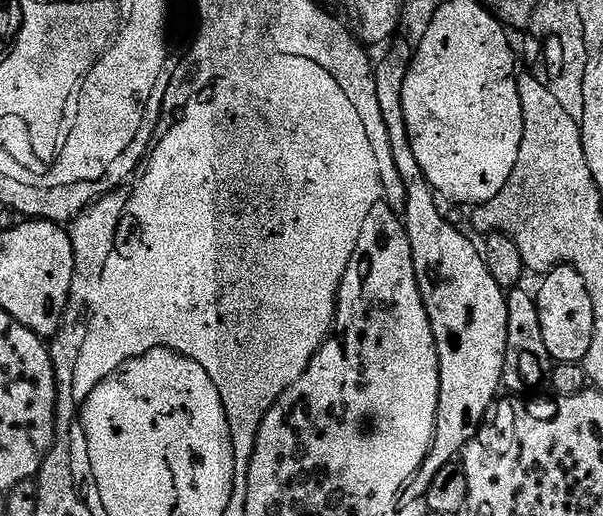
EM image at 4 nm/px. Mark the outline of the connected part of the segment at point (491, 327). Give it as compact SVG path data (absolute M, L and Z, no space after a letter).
M397 41L389 46L391 49L383 55L382 62L377 62L374 75L380 115L387 127L385 140L390 141L388 150L407 188L404 220L412 243L420 295L430 316L440 359L438 429L434 432L434 445L408 486L413 496L425 497L436 473L451 464L478 434L499 396L498 389L503 388L502 372L508 347L508 303L507 294L498 286L496 279L492 279L492 271L488 271L486 258L479 246L477 249L452 222L442 218L434 188L428 183L424 171L420 171L420 162L416 160L408 139L402 102L404 79L414 59L414 49L406 41Z

